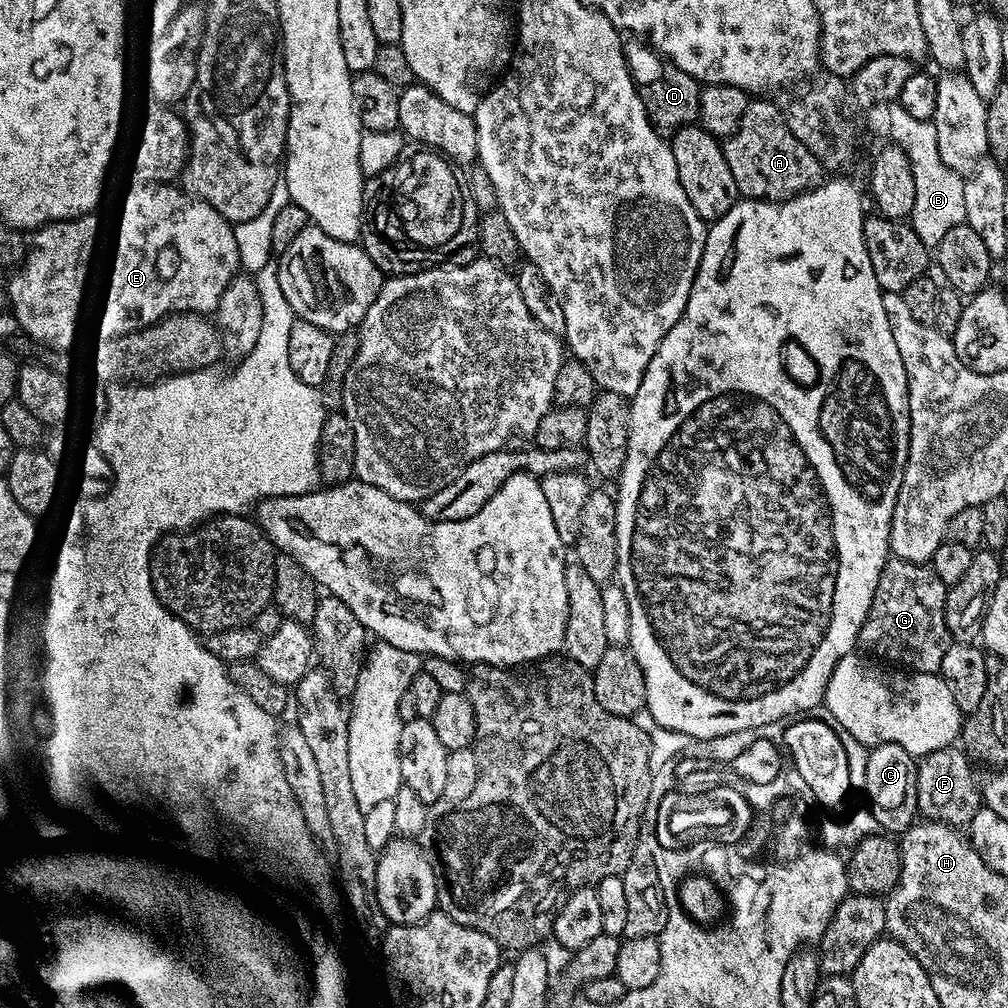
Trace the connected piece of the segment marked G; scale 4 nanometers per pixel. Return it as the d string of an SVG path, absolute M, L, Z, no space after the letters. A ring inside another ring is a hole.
M889 559L878 578L872 605L858 637L859 647L864 647L863 651L877 661L889 660L892 666L939 673L942 654L946 654L950 643L944 621L948 589L949 585L944 584L931 567L912 564L909 560Z

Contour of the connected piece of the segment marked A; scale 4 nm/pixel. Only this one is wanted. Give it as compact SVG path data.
M756 98L746 106L746 114L742 114L742 122L733 136L727 137L723 141L724 157L726 166L730 166L730 174L734 174L737 193L741 197L749 200L789 200L792 196L797 196L803 192L808 192L811 188L817 188L825 179L826 169L790 134L787 115L776 104L771 104L771 99Z

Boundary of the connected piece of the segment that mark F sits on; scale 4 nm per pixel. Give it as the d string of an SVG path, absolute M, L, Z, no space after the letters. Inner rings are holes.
M959 747L934 750L919 757L916 766L918 782L918 812L921 817L937 820L957 830L967 829L968 823L982 806L982 788L978 776L972 773L973 763Z

